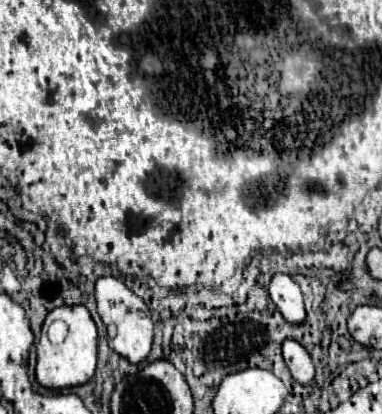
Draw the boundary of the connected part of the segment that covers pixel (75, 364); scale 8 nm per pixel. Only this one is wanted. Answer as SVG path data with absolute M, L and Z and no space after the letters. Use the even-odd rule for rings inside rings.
M59 306L53 312L47 314L41 340L37 344L37 382L45 388L69 388L69 386L81 386L89 382L95 374L97 366L97 328L95 322L85 306ZM53 320L65 320L69 326L69 334L63 344L55 346L47 338L47 328Z

